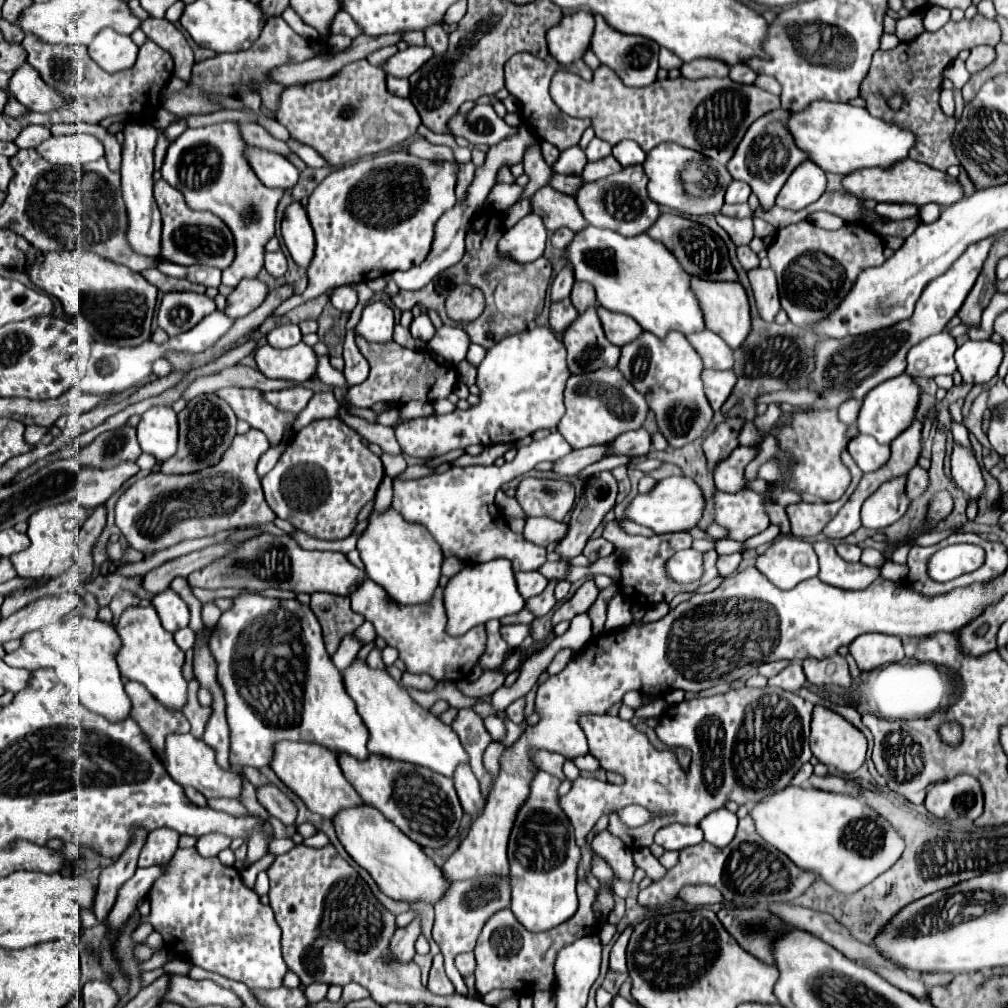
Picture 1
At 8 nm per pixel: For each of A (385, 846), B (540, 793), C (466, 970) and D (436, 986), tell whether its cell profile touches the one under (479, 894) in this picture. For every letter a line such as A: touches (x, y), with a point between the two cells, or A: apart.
A: touches (446, 894)
B: touches (510, 892)
C: touches (460, 972)
D: touches (446, 972)

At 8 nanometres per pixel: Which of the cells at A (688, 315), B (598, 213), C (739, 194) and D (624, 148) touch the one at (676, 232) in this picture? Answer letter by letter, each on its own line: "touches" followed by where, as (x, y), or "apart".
A: touches (670, 251)
B: touches (653, 223)
C: apart
D: apart

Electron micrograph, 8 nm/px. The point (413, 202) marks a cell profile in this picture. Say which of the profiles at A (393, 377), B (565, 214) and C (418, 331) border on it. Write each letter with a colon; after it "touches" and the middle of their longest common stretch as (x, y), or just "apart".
A: apart
B: apart
C: apart

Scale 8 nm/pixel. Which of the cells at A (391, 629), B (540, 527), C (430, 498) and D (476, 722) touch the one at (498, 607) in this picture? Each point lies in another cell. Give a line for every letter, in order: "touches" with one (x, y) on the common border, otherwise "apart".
A: touches (447, 619)
B: apart
C: touches (495, 559)
D: apart

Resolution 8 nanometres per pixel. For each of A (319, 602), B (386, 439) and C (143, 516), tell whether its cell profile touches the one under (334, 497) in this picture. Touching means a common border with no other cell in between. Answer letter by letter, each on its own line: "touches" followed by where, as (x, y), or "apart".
A: apart
B: touches (350, 427)
C: touches (265, 499)

